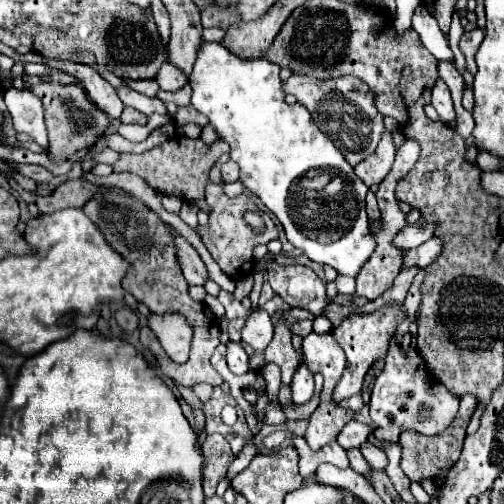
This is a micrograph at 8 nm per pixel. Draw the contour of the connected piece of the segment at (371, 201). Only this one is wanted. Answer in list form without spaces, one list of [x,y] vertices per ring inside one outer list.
[[[368,192],[368,196],[366,196],[366,212],[368,212],[370,222],[378,222],[378,220],[380,220],[380,210],[378,210],[374,192]]]

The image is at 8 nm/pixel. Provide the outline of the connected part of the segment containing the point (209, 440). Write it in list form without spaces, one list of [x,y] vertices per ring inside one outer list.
[[[210,434],[206,436],[202,444],[202,452],[206,458],[204,466],[204,494],[210,498],[216,494],[218,482],[226,476],[228,466],[234,460],[234,454],[230,450],[230,444],[224,440],[222,434]]]

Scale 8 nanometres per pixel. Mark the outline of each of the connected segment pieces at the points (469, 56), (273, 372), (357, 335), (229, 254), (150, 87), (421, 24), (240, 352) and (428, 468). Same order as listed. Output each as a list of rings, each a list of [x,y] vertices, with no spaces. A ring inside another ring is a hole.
[[[480,28],[470,30],[470,32],[464,32],[464,36],[462,36],[462,40],[460,40],[460,50],[462,50],[464,56],[466,56],[466,66],[468,66],[468,72],[470,72],[470,74],[476,74],[474,54],[476,54],[476,50],[480,48],[482,40],[484,40],[484,32],[482,32]]]
[[[266,364],[261,370],[268,394],[278,394],[280,390],[280,367],[276,364]]]
[[[384,306],[384,308],[380,308],[380,310],[372,312],[372,314],[352,314],[350,318],[342,320],[342,324],[336,330],[332,330],[332,336],[336,338],[336,342],[340,344],[340,348],[346,354],[346,370],[342,372],[342,376],[340,376],[340,380],[338,380],[336,388],[334,388],[332,402],[338,404],[344,398],[360,394],[364,374],[368,372],[368,368],[372,366],[374,360],[384,358],[384,354],[388,350],[388,342],[394,336],[396,326],[398,326],[398,322],[402,318],[404,318],[404,310],[402,308]]]
[[[208,182],[206,186],[206,202],[210,206],[210,220],[206,226],[206,232],[200,230],[200,226],[196,228],[198,236],[202,238],[204,246],[208,248],[208,252],[212,254],[212,258],[216,260],[216,264],[222,268],[224,274],[228,274],[230,278],[246,278],[252,268],[254,268],[254,258],[252,258],[252,248],[256,244],[268,244],[270,240],[278,238],[278,228],[272,222],[270,216],[264,216],[266,222],[266,230],[262,234],[254,234],[252,228],[244,222],[244,210],[256,210],[256,204],[252,204],[252,200],[248,196],[238,196],[238,198],[228,198],[224,194],[222,184],[214,184]]]
[[[124,78],[124,84],[130,86],[132,90],[140,92],[140,94],[146,94],[146,96],[156,96],[158,92],[158,82],[156,80],[130,80],[130,78]]]
[[[418,6],[414,16],[412,16],[412,28],[418,32],[424,48],[436,58],[436,60],[444,60],[455,64],[454,54],[444,38],[444,34],[438,28],[438,22],[432,14],[428,14],[426,6]]]
[[[232,342],[228,344],[226,360],[228,360],[228,368],[230,368],[234,374],[238,374],[238,376],[246,374],[248,368],[250,368],[250,358],[248,358],[248,354],[244,352],[244,348],[242,348],[240,342],[238,342],[238,344],[232,344]]]
[[[464,394],[462,396],[464,404],[460,406],[458,410],[458,416],[454,418],[452,426],[448,430],[444,430],[444,434],[438,434],[436,438],[424,438],[416,432],[404,432],[400,436],[400,446],[402,446],[402,460],[400,460],[400,466],[404,470],[404,474],[410,478],[410,480],[440,480],[440,482],[446,482],[446,476],[448,472],[452,470],[452,466],[458,462],[460,458],[460,452],[462,452],[462,442],[464,442],[464,436],[466,436],[466,428],[468,428],[468,422],[474,414],[474,410],[478,408],[478,400],[474,394]]]

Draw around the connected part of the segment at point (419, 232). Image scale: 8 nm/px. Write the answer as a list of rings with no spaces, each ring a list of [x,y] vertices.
[[[412,224],[412,226],[404,226],[404,228],[396,234],[394,244],[396,244],[396,248],[400,248],[400,250],[410,250],[410,248],[416,248],[416,246],[424,244],[430,236],[432,236],[432,226],[426,226],[426,228],[420,226],[420,228],[418,228],[416,224]]]

